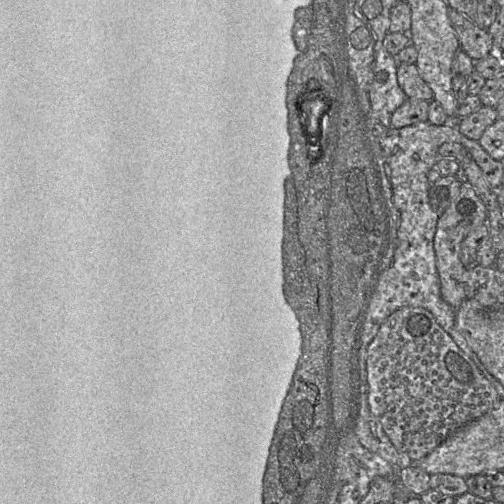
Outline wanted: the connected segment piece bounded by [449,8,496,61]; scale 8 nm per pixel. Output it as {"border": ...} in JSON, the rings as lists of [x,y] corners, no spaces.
{"border":[[[449,8],[449,18],[459,39],[460,49],[462,49],[474,61],[479,61],[488,56],[492,51],[496,52],[494,40],[488,32],[465,17],[453,8]]]}

